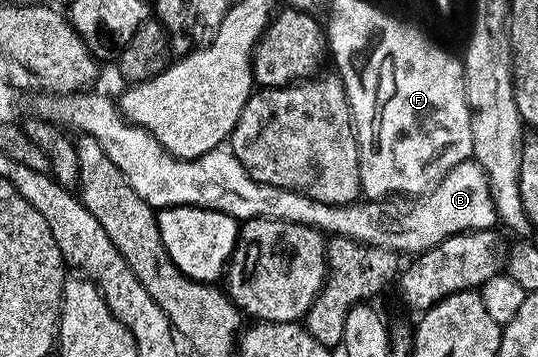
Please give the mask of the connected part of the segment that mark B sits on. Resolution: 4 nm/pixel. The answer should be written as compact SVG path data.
M94 91L41 95L44 97L38 102L37 115L98 140L106 156L119 168L134 192L155 210L170 206L198 206L222 211L240 222L252 218L284 219L396 254L406 252L408 256L419 255L452 235L493 229L498 222L488 178L472 158L443 173L429 194L421 195L413 202L402 200L399 206L376 200L357 200L350 205L322 204L305 194L256 182L226 148L217 148L196 158L176 158L167 153L148 130L128 122L113 99L111 101L106 95Z

